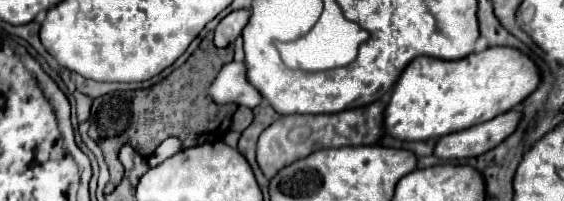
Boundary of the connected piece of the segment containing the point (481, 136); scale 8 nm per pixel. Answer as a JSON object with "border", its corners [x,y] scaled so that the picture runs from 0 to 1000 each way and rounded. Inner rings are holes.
{"border":[[[910,537],[867,607],[835,627],[821,657],[803,657],[785,677],[771,726],[771,776],[785,796],[807,786],[839,786],[849,776],[881,716],[888,716],[899,677],[906,677],[924,597],[924,537]]]}

